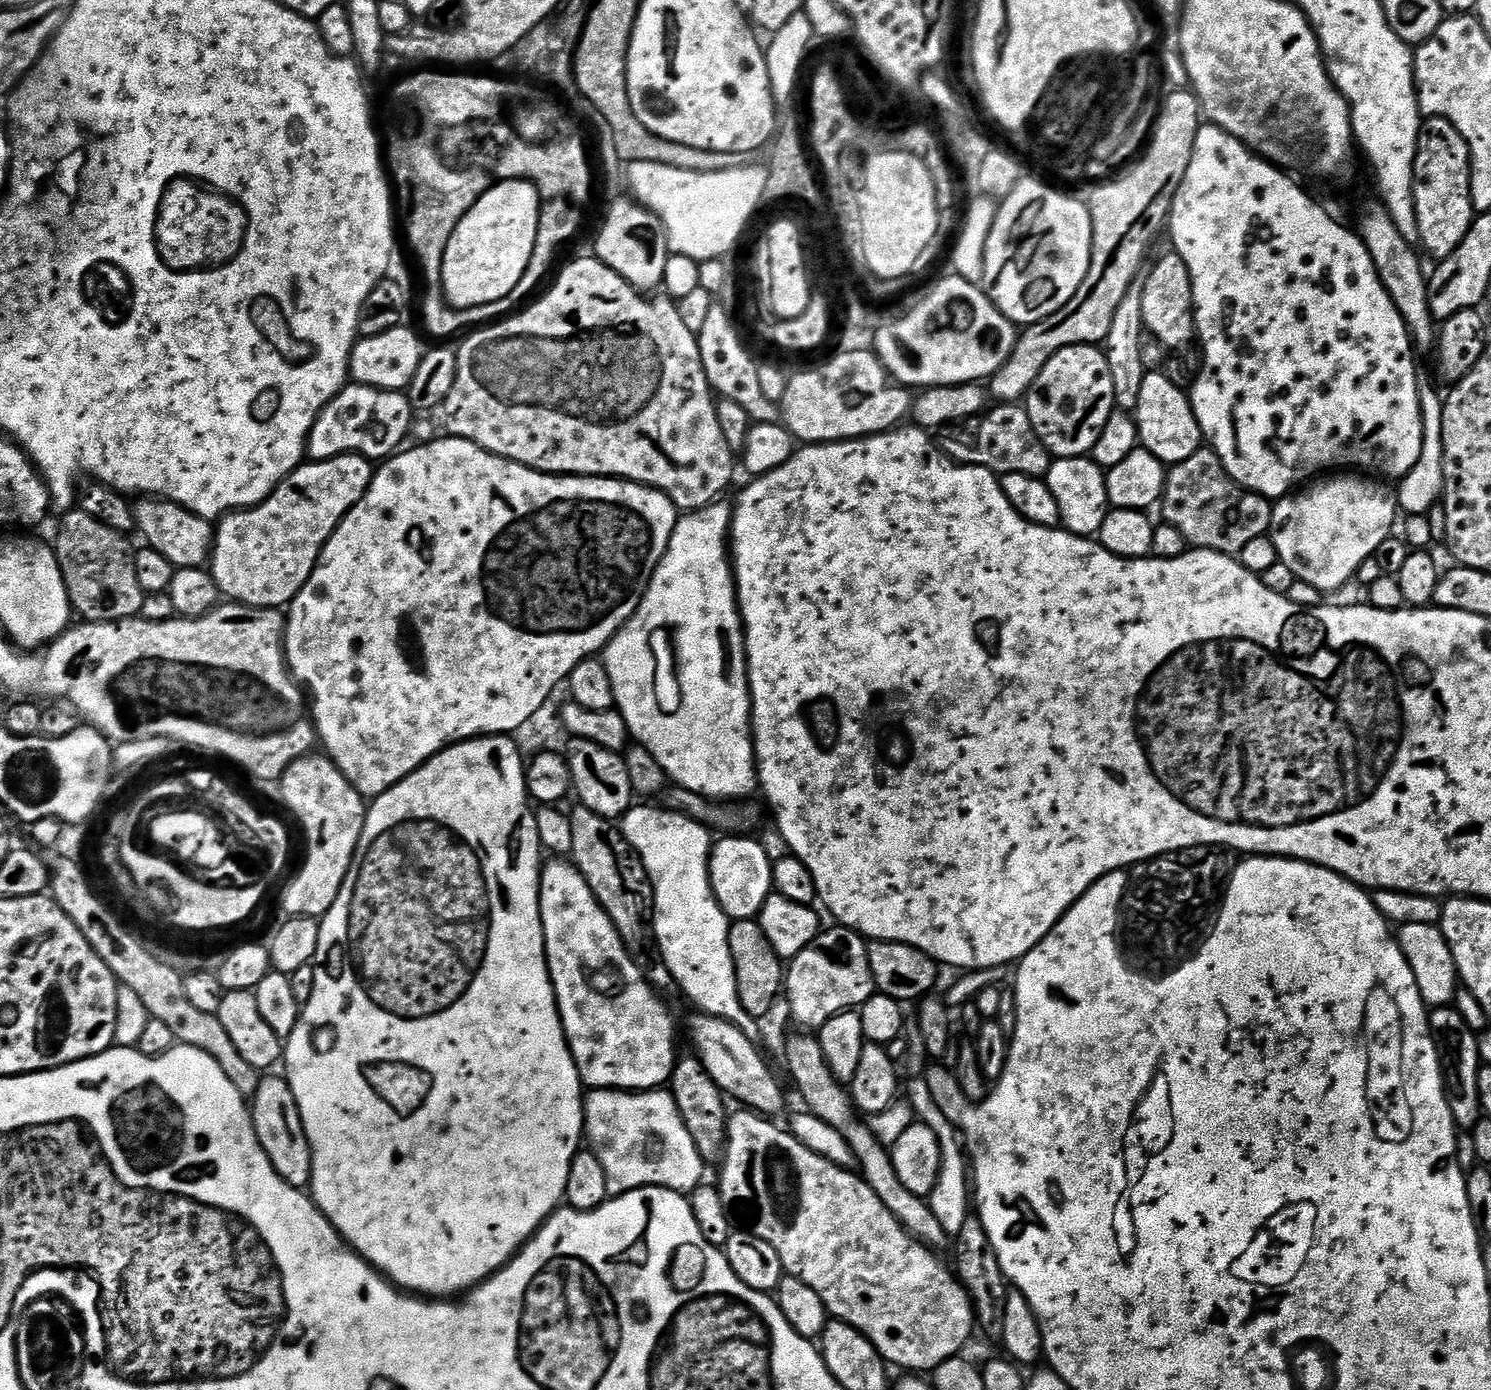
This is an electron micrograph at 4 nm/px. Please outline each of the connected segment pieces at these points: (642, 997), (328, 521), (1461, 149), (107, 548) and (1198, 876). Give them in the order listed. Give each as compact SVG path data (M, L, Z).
M553 859L553 864L545 863L540 873L540 917L544 927L544 949L548 959L548 972L552 975L552 985L556 991L556 1004L560 1007L560 1021L564 1023L564 1032L568 1035L568 1045L572 1051L572 1057L576 1068L580 1072L580 1082L585 1089L595 1090L606 1088L609 1090L660 1090L671 1081L672 1071L676 1068L678 1051L676 1052L676 1040L672 1037L672 1016L658 993L649 986L645 980L641 965L635 964L606 910L602 910L600 903L594 898L590 886L586 886L586 878L576 869L576 865L565 862L563 859Z
M349 454L346 456L335 456L329 460L312 460L295 468L286 479L278 485L264 501L254 508L246 508L243 510L233 510L223 517L215 525L214 543L212 545L212 555L210 557L210 571L214 582L220 587L221 597L227 598L229 601L245 604L247 608L275 608L283 609L285 606L291 605L292 600L302 590L302 586L306 586L306 582L310 578L310 574L315 570L320 562L320 555L326 546L328 539L334 534L334 530L342 522L342 518L353 508L357 502L368 493L368 487L374 475L373 461L367 460L364 456Z
M1437 116L1425 119L1423 123L1420 125L1420 137L1418 138L1418 146L1416 147L1416 157L1414 158L1414 206L1416 207L1416 213L1418 214L1418 234L1420 235L1420 243L1419 247L1421 249L1425 248L1426 251L1429 252L1430 255L1433 256L1433 261L1439 262L1444 260L1450 254L1454 254L1454 250L1458 250L1458 246L1462 242L1462 238L1466 238L1466 234L1470 230L1470 226L1472 225L1474 219L1474 209L1472 206L1472 195L1470 194L1470 178L1472 177L1472 155L1470 154L1470 150L1466 146L1466 138L1462 138L1462 134L1458 134L1458 130L1454 130L1454 126L1449 122L1449 120L1443 120L1442 118L1438 118Z
M73 510L60 524L54 551L75 615L88 622L106 624L139 617L146 593L138 586L134 552L128 549L125 533L118 532L88 512Z
M1200 844L1197 848L1183 848L1181 852L1167 852L1131 869L1130 883L1122 905L1122 932L1128 935L1126 948L1130 956L1132 951L1131 959L1145 973L1163 974L1175 969L1199 949L1216 924L1222 897L1237 863L1237 853L1225 851L1215 844Z

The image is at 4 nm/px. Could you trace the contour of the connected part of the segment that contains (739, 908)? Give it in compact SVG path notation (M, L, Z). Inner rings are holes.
M736 834L725 835L716 844L716 849L709 853L708 871L711 878L713 896L720 903L720 908L733 920L755 919L766 902L766 898L773 893L775 884L773 882L773 861L768 860L768 852L756 840L741 838Z

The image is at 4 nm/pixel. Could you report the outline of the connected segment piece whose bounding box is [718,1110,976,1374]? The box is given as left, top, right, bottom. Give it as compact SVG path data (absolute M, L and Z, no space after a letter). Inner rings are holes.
M751 1110L736 1111L740 1112L733 1111L728 1121L728 1140L724 1145L724 1155L722 1163L719 1165L719 1167L721 1166L720 1180L718 1179L722 1202L727 1206L729 1213L737 1221L745 1220L748 1223L745 1225L755 1236L762 1238L762 1242L770 1242L770 1246L774 1246L778 1258L782 1258L785 1273L806 1282L806 1286L811 1286L817 1292L818 1298L822 1298L829 1313L835 1319L844 1320L850 1327L858 1329L880 1351L881 1356L889 1365L895 1366L897 1364L900 1368L909 1368L912 1371L909 1373L912 1374L928 1374L942 1362L961 1355L976 1328L976 1314L972 1311L972 1299L969 1298L968 1292L960 1283L955 1271L949 1265L947 1268L936 1257L939 1255L933 1249L926 1244L921 1244L915 1236L909 1234L900 1225L898 1218L894 1218L894 1214L890 1214L890 1210L886 1210L886 1206L882 1206L882 1198L878 1198L878 1194L874 1194L874 1190L870 1190L870 1186L864 1181L863 1176L855 1171L839 1168L826 1158L822 1158L815 1147L813 1149L807 1148L802 1141L795 1140L788 1132L783 1132L771 1119Z

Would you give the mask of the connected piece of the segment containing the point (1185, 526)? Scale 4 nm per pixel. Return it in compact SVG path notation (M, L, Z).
M1201 446L1194 455L1186 458L1186 462L1178 462L1167 469L1162 501L1162 509L1164 508L1162 520L1163 523L1182 530L1182 534L1192 548L1205 548L1227 556L1239 557L1242 546L1246 546L1253 538L1269 535L1273 507L1273 501L1269 497L1259 496L1258 493L1247 491L1235 484L1215 452L1207 446Z

